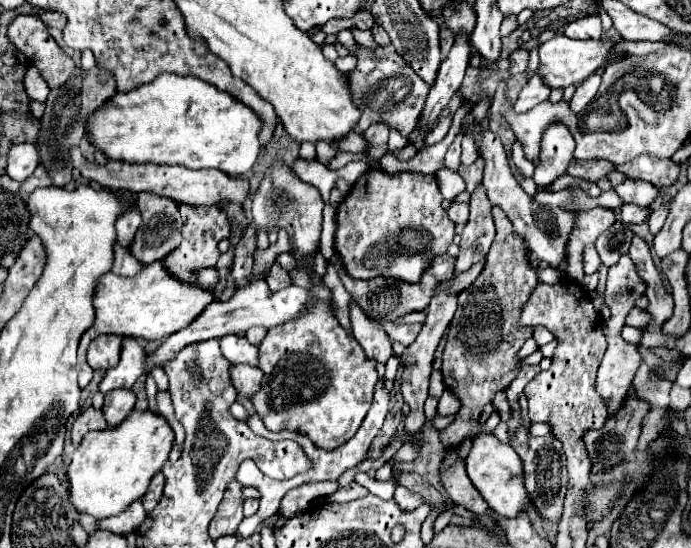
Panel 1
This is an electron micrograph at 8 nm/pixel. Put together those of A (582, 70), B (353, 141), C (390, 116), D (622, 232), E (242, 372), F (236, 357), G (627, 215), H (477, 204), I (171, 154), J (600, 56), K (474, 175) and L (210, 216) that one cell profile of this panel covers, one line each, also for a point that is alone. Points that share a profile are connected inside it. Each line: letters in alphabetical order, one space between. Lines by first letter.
A J
B
C
D
E
F
G
H
I
K
L

